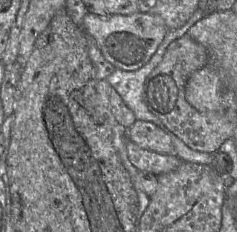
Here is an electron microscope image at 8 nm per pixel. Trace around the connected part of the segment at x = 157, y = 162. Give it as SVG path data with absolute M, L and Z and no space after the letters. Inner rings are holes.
M126 137L127 155L130 163L139 172L149 172L155 176L176 170L182 163L174 154L159 154L137 146Z

